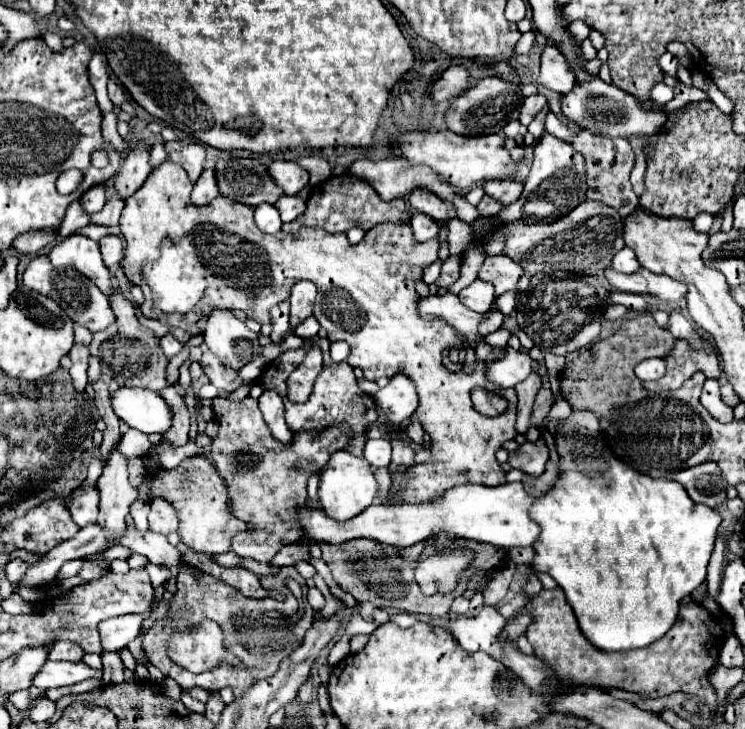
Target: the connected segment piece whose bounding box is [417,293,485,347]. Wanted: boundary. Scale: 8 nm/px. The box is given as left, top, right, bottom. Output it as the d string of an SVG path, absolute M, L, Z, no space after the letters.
M451 293L427 295L427 297L421 297L421 303L417 305L419 305L419 315L423 319L429 319L429 321L441 319L449 323L469 339L471 347L477 347L477 343L481 341L481 335L477 329L485 315L469 311L465 305L461 305L457 295L451 295Z

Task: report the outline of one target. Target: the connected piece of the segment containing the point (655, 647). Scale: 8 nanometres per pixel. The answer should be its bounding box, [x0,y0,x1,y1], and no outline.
[527,587,725,713]

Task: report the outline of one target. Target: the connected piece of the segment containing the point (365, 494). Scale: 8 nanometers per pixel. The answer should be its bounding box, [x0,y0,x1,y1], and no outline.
[317,451,379,521]

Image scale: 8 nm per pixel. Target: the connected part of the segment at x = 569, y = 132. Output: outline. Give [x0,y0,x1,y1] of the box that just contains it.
[545,112,579,143]

